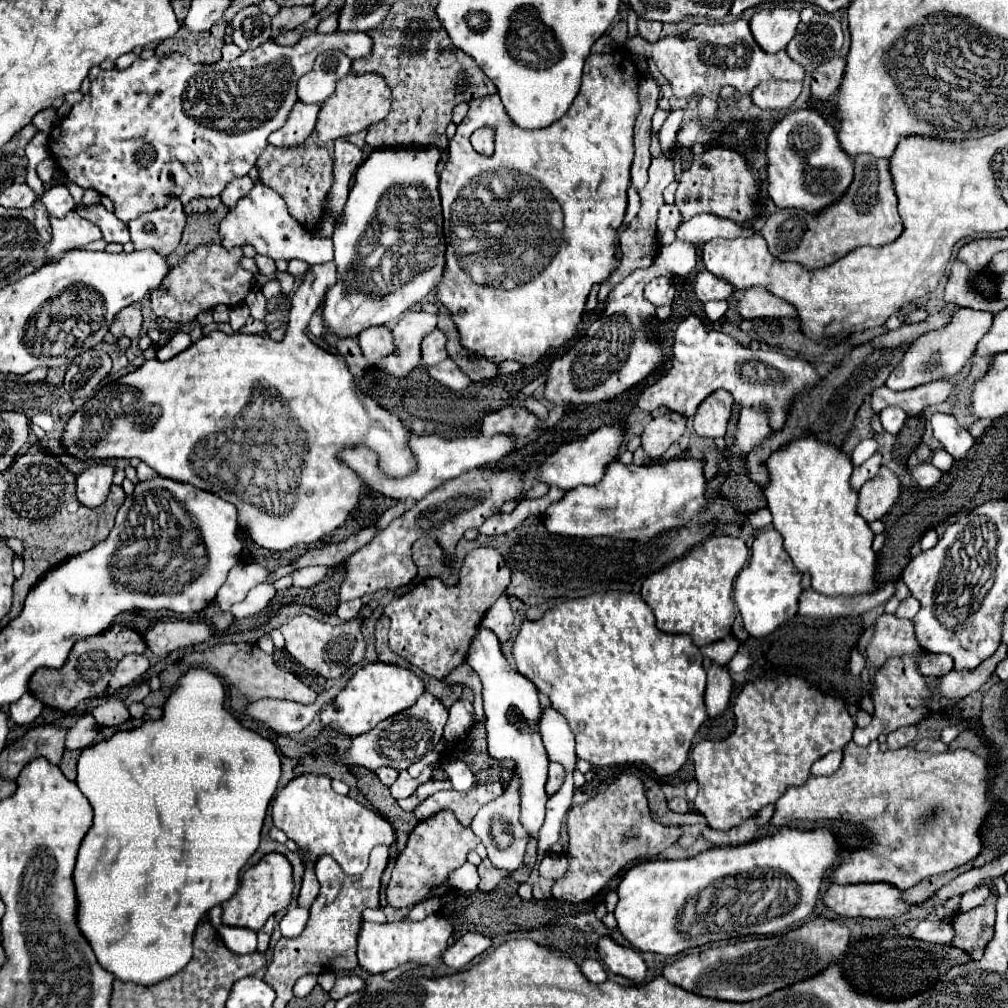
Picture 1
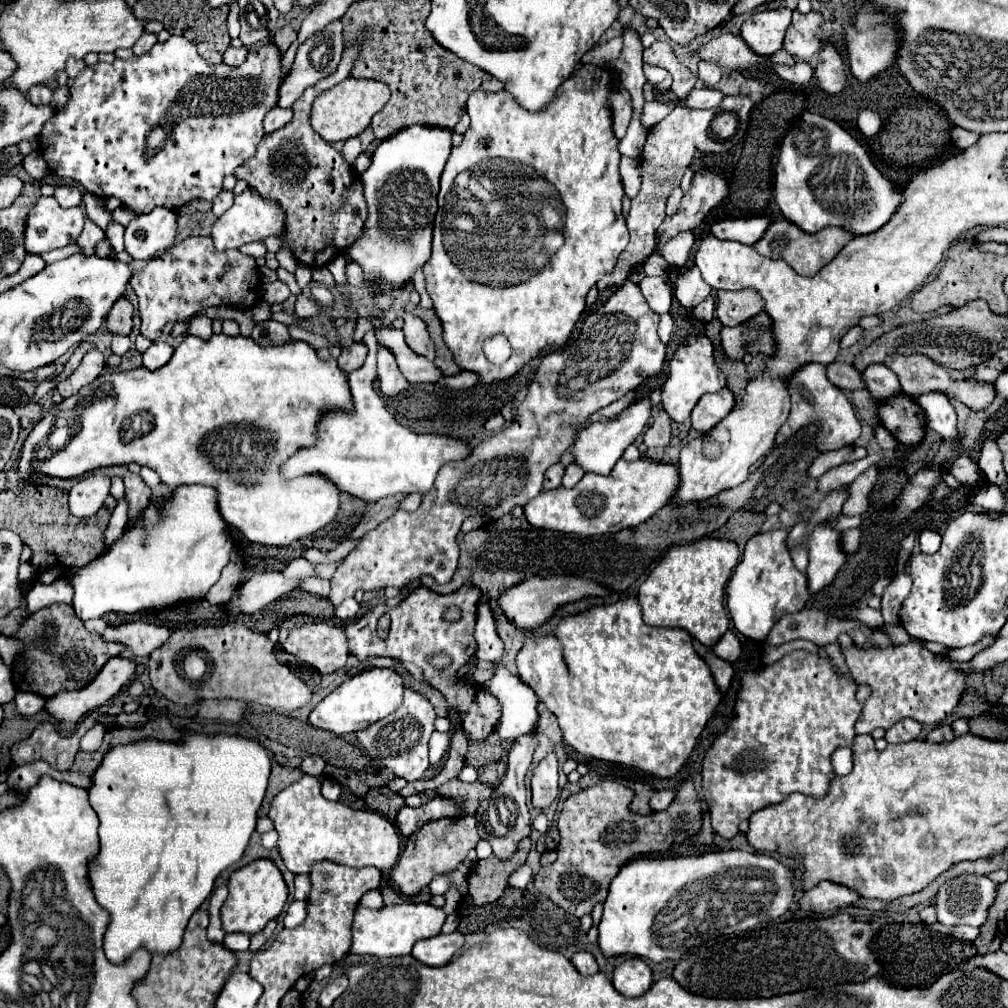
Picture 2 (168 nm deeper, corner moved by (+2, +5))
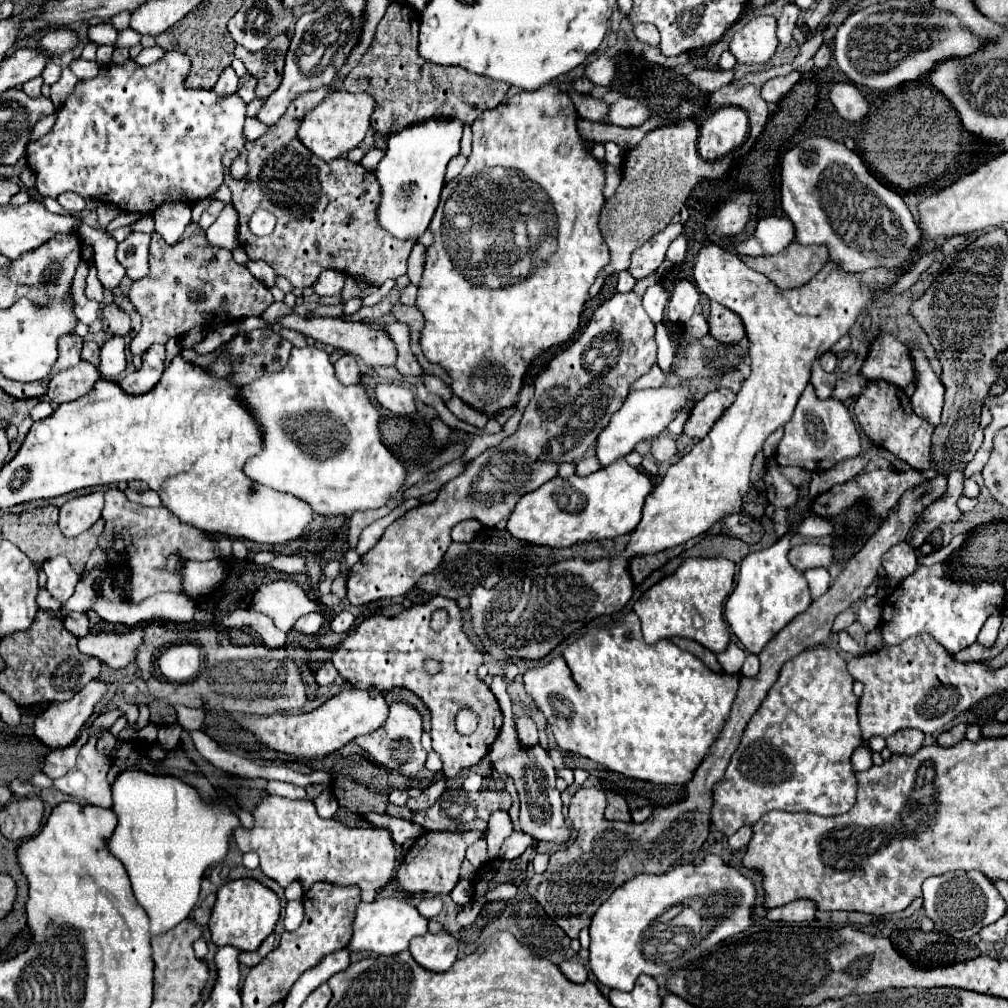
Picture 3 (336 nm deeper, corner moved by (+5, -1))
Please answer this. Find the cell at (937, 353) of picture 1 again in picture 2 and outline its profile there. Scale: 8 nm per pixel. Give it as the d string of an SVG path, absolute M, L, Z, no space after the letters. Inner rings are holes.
M873 364L863 372L863 380L871 392L873 398L877 400L887 400L889 396L897 396L901 392L897 374L887 368L885 364Z

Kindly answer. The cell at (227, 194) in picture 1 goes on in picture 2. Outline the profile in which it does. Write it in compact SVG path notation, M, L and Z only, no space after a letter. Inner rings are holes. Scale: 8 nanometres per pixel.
M221 190L215 198L213 198L213 212L215 216L221 216L227 212L227 208L233 204L233 192L231 190Z

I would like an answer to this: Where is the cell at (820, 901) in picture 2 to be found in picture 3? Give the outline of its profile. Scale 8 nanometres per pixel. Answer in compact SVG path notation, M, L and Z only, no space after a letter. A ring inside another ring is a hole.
M794 900L786 906L778 906L768 910L766 918L772 922L812 922L816 914L816 906L810 900Z

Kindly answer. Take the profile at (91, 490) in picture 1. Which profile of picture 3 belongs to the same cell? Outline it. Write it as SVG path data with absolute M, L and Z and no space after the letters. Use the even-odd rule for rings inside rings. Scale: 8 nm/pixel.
M92 492L88 496L78 496L68 500L60 508L60 518L58 518L58 526L62 534L66 538L74 538L86 532L100 518L102 504L104 504L102 492Z

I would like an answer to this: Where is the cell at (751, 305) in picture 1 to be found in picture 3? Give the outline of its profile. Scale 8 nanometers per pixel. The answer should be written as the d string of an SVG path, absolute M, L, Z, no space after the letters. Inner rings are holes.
M718 302L710 304L710 318L708 318L710 336L722 344L736 344L744 338L742 320L728 308Z

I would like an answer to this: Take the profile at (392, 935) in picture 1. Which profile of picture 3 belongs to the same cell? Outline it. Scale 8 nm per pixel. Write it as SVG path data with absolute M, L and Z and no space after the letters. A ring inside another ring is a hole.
M378 898L370 904L360 902L354 920L354 936L348 944L348 950L368 950L376 954L398 954L408 950L408 942L414 936L428 932L428 920L418 914L418 910L398 898Z

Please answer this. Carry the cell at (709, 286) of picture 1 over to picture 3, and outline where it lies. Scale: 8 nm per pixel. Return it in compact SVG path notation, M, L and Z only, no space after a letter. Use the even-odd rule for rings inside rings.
M680 280L676 284L676 288L672 290L666 314L668 320L674 324L684 324L690 320L690 316L694 314L694 306L700 300L700 292L696 290L694 284L690 284L688 280Z

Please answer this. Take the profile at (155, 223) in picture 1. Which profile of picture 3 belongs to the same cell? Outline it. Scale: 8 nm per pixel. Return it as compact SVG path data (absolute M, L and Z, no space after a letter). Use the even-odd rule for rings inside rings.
M132 232L124 242L118 244L116 258L126 268L126 276L130 280L138 280L148 274L148 246L150 234L142 232Z

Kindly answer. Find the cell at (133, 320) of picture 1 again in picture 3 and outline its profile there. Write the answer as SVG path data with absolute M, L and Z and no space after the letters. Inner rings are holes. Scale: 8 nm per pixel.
M112 302L102 308L102 328L114 336L126 336L130 332L130 316Z

